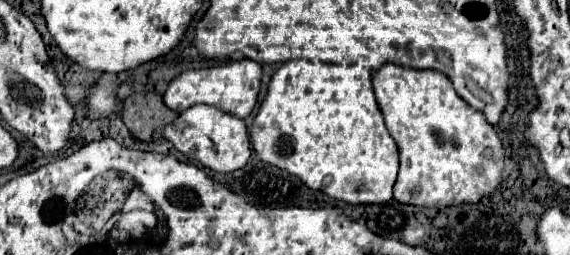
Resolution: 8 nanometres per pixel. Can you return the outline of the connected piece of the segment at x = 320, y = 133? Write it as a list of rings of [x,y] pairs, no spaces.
[[[290,59],[290,63],[284,63],[272,77],[270,81],[270,93],[266,93],[266,99],[254,119],[252,125],[252,147],[258,153],[258,157],[282,171],[288,171],[290,175],[298,177],[304,181],[306,187],[314,189],[314,191],[324,191],[326,195],[330,195],[336,201],[344,201],[350,205],[378,205],[378,203],[386,203],[392,199],[392,187],[396,181],[396,173],[398,173],[398,147],[396,141],[390,137],[386,125],[384,125],[384,117],[380,113],[380,107],[376,103],[374,97],[374,89],[372,84],[372,76],[375,71],[368,71],[362,65],[346,65],[346,63],[324,63],[324,61],[308,61],[308,59]]]

